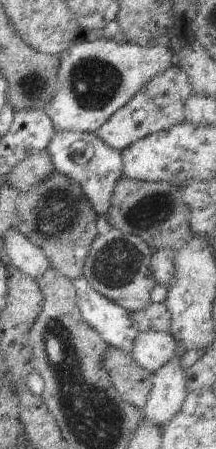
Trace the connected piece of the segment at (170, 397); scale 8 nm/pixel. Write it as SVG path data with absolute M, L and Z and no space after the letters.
M178 345L178 356L173 357L159 371L152 373L151 391L142 409L147 421L161 430L163 425L167 425L181 411L181 405L187 397L184 371L181 369L182 352L181 346Z

